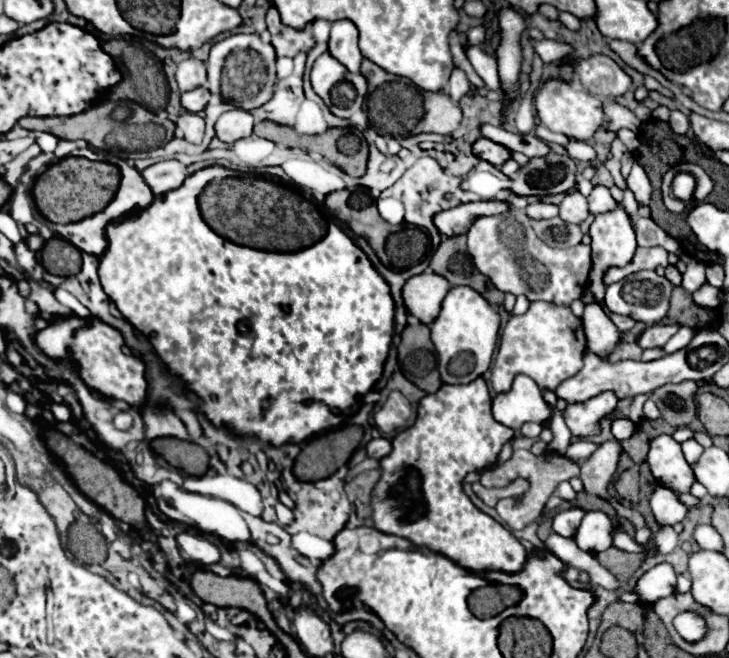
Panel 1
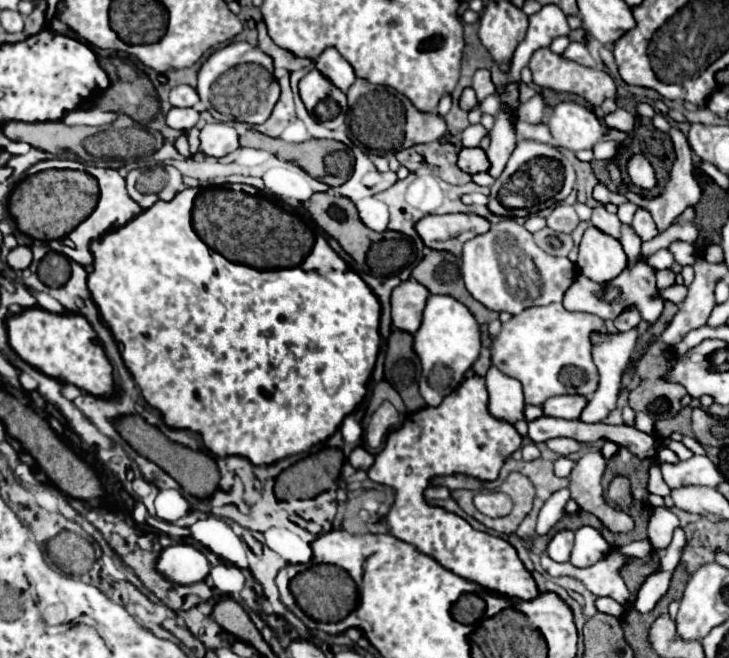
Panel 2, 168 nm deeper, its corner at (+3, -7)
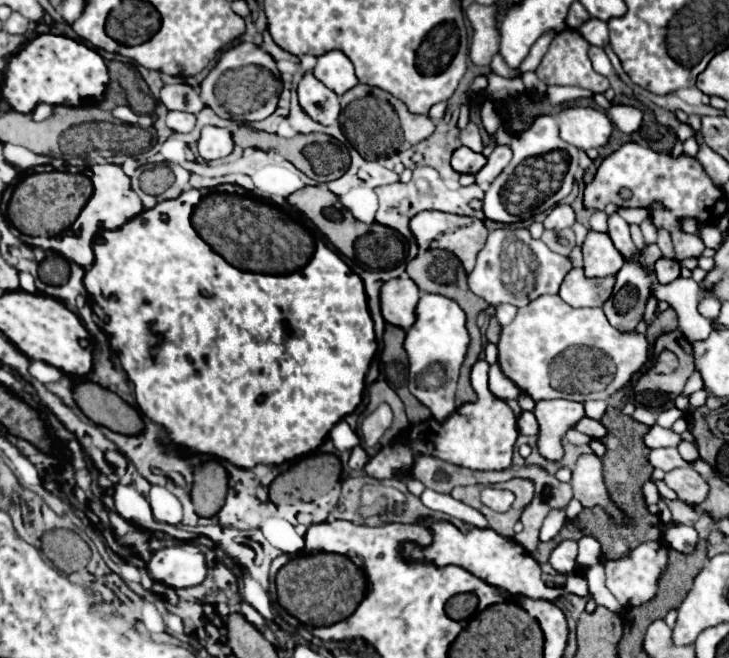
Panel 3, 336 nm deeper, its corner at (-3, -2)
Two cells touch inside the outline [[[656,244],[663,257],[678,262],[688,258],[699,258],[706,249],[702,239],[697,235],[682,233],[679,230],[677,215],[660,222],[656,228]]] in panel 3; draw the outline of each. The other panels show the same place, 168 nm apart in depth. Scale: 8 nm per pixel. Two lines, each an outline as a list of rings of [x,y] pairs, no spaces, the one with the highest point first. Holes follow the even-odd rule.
[[[677,215],[671,217],[671,219],[667,219],[667,221],[661,221],[660,225],[669,227],[675,261],[680,262],[688,258],[699,258],[706,249],[702,239],[697,235],[682,233],[679,230]]]
[[[659,225],[656,228],[656,244],[662,251],[662,256],[667,259],[674,259],[674,247],[672,245],[672,238],[669,227]]]

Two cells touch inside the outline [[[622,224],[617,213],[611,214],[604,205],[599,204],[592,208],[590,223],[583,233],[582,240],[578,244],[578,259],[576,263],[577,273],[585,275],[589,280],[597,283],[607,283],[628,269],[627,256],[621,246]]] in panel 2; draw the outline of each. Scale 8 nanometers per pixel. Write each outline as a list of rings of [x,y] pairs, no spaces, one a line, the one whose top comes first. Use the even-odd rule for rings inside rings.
[[[599,204],[596,208],[592,208],[592,217],[589,224],[598,228],[601,232],[612,236],[612,238],[621,239],[622,224],[617,213],[609,213],[602,204]]]
[[[588,225],[578,244],[577,273],[597,283],[607,283],[628,269],[621,241]]]

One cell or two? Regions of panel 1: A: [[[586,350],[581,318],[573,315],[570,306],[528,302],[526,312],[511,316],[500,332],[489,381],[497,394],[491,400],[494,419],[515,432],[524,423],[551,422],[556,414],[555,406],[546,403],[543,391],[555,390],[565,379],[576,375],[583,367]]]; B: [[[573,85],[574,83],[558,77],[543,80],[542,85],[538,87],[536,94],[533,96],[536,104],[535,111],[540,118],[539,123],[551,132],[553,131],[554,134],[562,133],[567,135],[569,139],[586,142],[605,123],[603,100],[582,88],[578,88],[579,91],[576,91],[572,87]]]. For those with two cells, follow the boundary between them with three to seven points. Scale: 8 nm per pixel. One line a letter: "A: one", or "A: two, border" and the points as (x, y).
A: two, border (542, 391), (529, 376), (519, 374), (511, 382), (511, 387), (507, 391), (497, 394)
B: one

